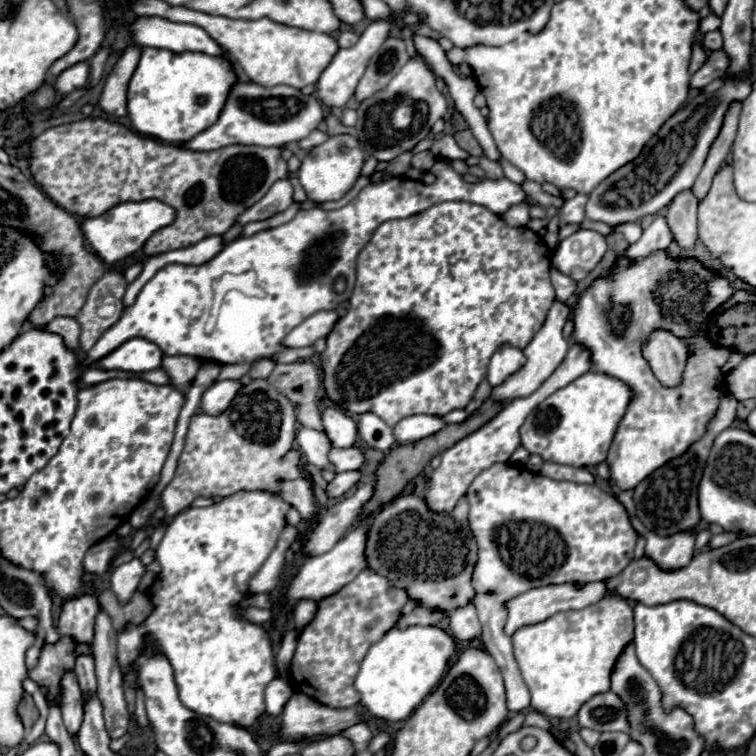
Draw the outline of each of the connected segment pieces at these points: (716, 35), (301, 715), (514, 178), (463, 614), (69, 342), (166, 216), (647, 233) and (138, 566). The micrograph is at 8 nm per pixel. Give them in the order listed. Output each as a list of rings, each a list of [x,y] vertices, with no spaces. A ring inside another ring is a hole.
[[[715,30],[715,32],[707,32],[707,34],[703,34],[701,44],[703,44],[703,48],[705,48],[705,50],[709,50],[709,52],[713,52],[713,50],[721,50],[721,48],[723,48],[721,32],[719,32],[719,30]]]
[[[295,692],[283,708],[283,730],[281,734],[289,740],[299,740],[303,736],[329,734],[335,736],[341,730],[367,720],[369,714],[361,704],[353,708],[327,708],[303,692]]]
[[[501,158],[500,164],[507,179],[519,185],[525,180],[525,175],[523,172],[515,168],[515,166],[509,164],[509,162],[504,158]]]
[[[469,604],[469,606],[457,608],[455,612],[451,612],[449,614],[449,630],[451,630],[451,636],[455,640],[461,640],[461,642],[479,638],[481,624],[479,624],[477,612],[475,612],[475,606]]]
[[[55,318],[51,324],[43,326],[43,330],[59,334],[69,350],[79,348],[79,324],[75,324],[75,318]]]
[[[141,200],[141,202],[121,202],[101,216],[89,216],[83,220],[81,230],[85,234],[85,240],[91,244],[91,248],[99,254],[99,258],[107,264],[115,264],[133,252],[137,252],[147,238],[157,232],[159,228],[171,224],[175,220],[175,210],[161,200]]]
[[[657,216],[643,230],[643,236],[625,250],[625,256],[631,258],[631,260],[641,260],[643,256],[647,256],[647,254],[651,254],[651,252],[655,252],[659,248],[667,248],[671,242],[673,242],[673,232],[671,232],[671,228],[667,224],[667,218]]]
[[[137,558],[115,568],[115,572],[111,576],[111,590],[115,592],[119,604],[131,602],[133,594],[137,592],[137,586],[141,582],[143,572],[145,572],[145,566]]]

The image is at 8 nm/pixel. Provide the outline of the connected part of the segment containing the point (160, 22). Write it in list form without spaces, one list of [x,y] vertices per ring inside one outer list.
[[[139,16],[131,24],[131,38],[137,46],[167,48],[171,52],[205,52],[211,56],[223,54],[219,44],[199,26],[173,22],[161,16]]]

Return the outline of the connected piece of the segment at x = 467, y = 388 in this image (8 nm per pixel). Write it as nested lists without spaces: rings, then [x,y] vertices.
[[[441,202],[431,206],[425,212],[403,220],[387,220],[383,222],[367,246],[357,256],[357,284],[349,298],[349,310],[343,318],[337,320],[333,330],[327,336],[327,348],[321,354],[321,368],[323,368],[323,386],[333,404],[349,414],[377,414],[387,426],[395,426],[399,420],[413,416],[413,414],[433,414],[445,416],[455,408],[465,408],[477,388],[477,384],[485,378],[487,364],[493,352],[501,344],[511,344],[515,348],[525,348],[537,330],[543,326],[545,316],[555,302],[555,288],[549,280],[551,268],[551,250],[545,246],[543,238],[529,228],[513,228],[507,226],[501,216],[493,214],[491,210],[469,204],[469,202]]]

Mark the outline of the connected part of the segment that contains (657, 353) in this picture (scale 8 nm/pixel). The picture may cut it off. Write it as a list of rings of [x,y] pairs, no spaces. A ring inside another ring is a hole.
[[[655,332],[643,348],[643,356],[647,356],[651,370],[661,380],[661,384],[677,386],[683,372],[685,346],[681,340],[675,340],[669,332]]]

